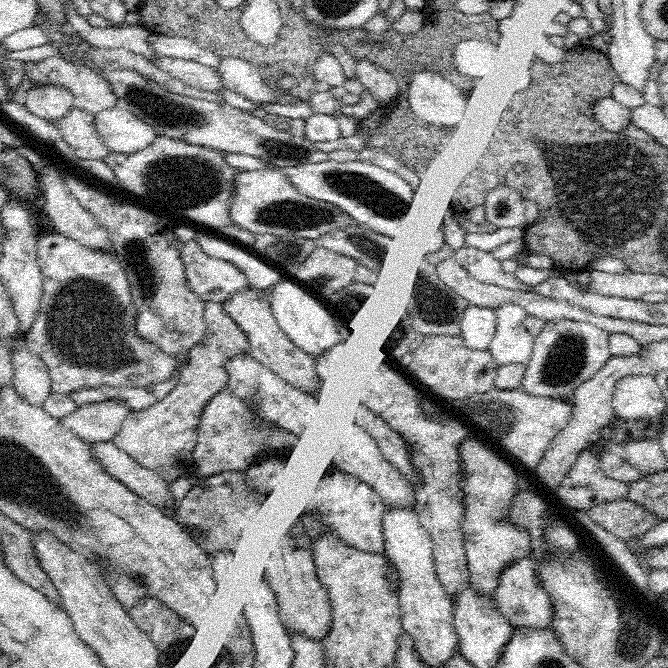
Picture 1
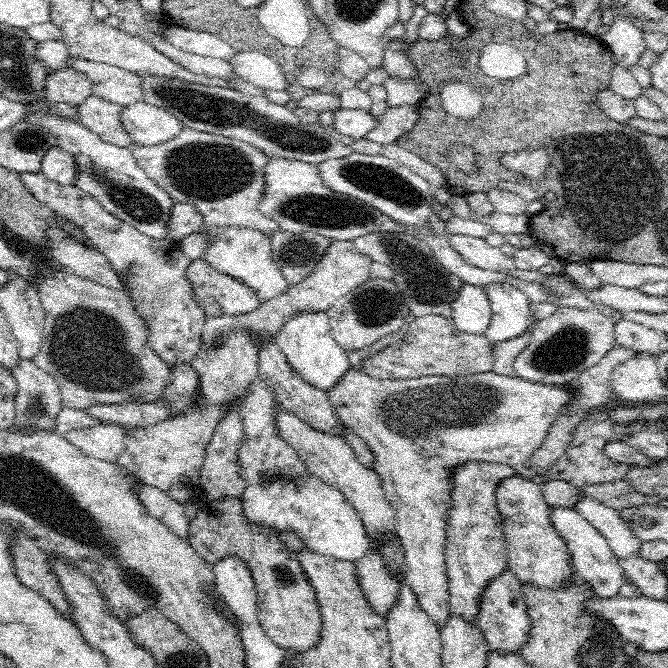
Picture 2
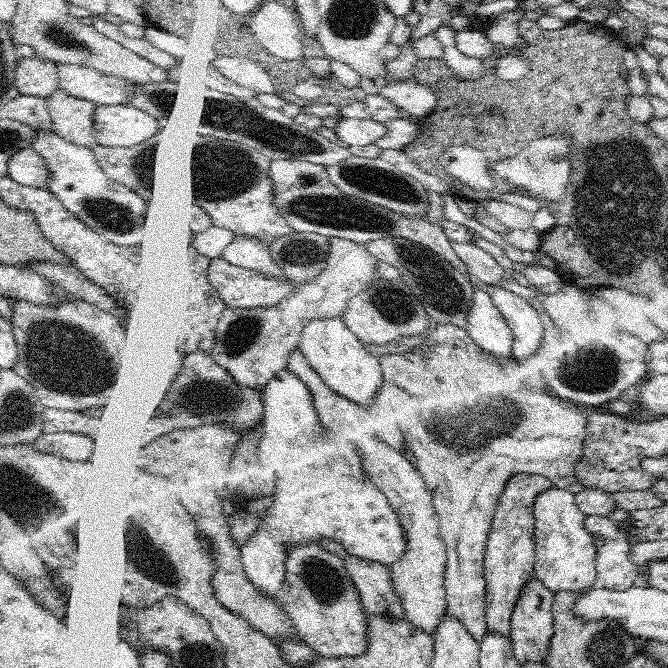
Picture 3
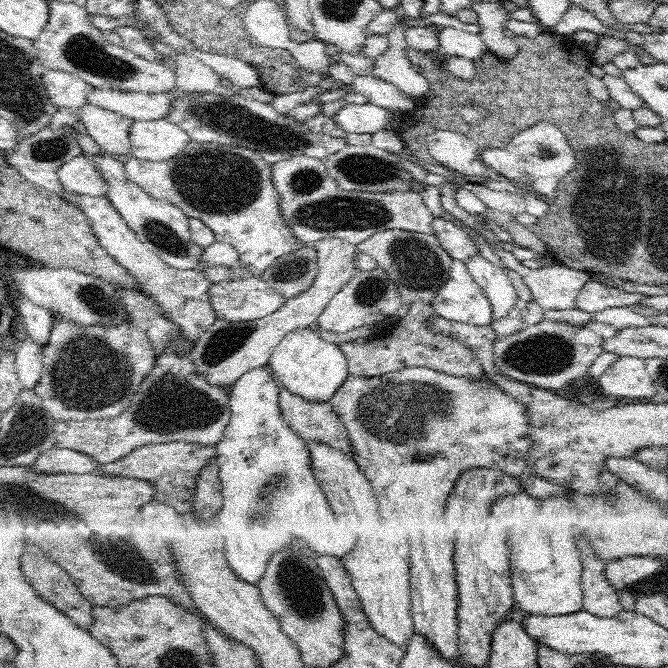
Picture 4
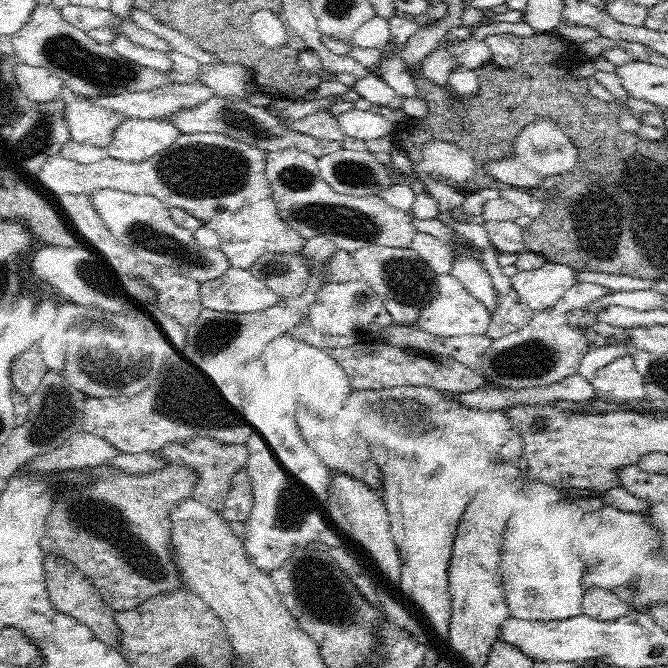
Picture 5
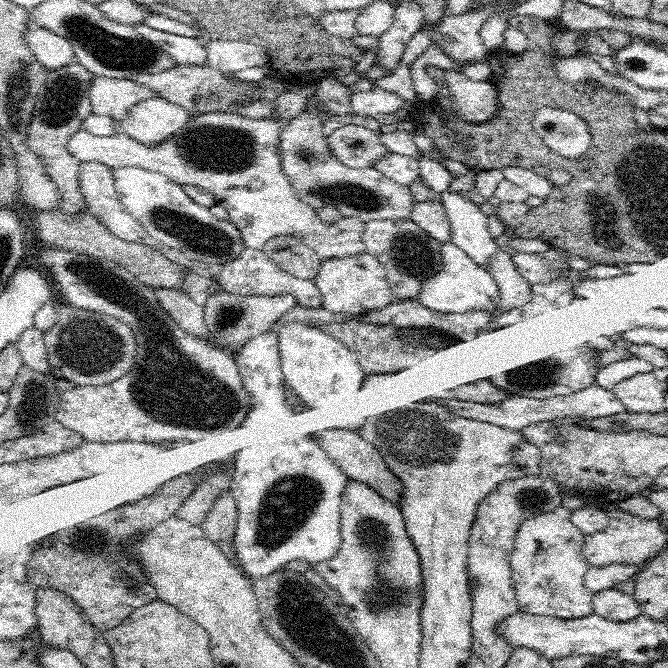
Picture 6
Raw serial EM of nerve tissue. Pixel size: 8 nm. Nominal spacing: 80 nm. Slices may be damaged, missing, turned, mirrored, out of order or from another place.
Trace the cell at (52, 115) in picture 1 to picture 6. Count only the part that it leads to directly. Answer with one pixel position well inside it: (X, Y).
(55, 53)

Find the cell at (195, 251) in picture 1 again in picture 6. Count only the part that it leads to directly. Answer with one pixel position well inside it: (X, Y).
(252, 272)

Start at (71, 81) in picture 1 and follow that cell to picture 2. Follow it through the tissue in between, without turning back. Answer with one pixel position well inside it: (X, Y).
(112, 83)

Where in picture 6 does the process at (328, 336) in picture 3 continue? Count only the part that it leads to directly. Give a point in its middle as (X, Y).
(326, 375)

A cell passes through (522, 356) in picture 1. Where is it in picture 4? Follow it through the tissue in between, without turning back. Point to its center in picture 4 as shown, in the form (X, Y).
(492, 280)

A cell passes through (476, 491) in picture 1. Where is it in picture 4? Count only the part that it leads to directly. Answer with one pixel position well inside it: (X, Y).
(483, 559)

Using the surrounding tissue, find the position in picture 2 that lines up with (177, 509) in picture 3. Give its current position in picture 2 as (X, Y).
(149, 520)

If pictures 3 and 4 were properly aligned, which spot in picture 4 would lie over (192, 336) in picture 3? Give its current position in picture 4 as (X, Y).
(171, 349)

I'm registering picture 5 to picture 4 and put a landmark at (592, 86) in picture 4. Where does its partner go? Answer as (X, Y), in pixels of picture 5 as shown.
(593, 83)

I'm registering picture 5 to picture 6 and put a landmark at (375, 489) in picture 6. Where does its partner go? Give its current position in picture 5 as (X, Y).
(368, 492)

